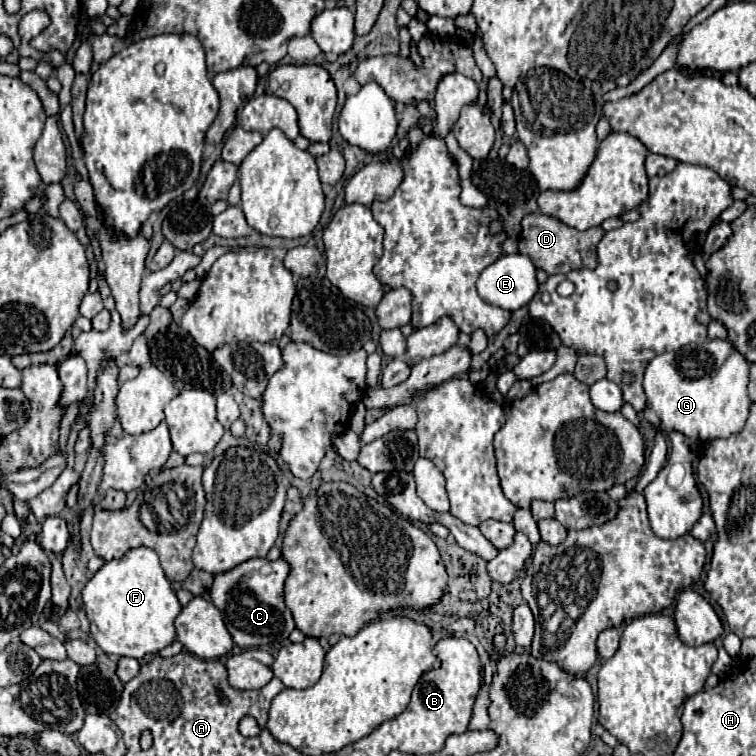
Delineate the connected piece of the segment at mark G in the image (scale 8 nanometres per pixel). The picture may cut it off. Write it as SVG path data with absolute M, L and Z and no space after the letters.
M709 339L701 345L685 345L677 351L653 357L645 371L643 389L647 403L651 403L667 429L679 431L697 443L707 443L743 429L751 405L747 383L749 365L743 355L731 347L731 341Z

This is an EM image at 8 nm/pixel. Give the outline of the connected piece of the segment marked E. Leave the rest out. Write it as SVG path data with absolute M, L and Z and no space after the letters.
M515 253L515 255L503 255L493 265L489 265L479 281L477 289L479 295L501 309L515 311L523 305L527 305L539 283L535 277L535 265L527 255Z

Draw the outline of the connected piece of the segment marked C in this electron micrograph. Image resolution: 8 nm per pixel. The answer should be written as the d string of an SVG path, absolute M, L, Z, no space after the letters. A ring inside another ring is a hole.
M249 559L227 573L215 575L211 587L211 599L219 607L225 627L233 637L233 643L241 649L261 647L271 649L285 639L295 629L293 615L283 603L283 585L289 575L289 565L283 559L267 561L267 559Z

